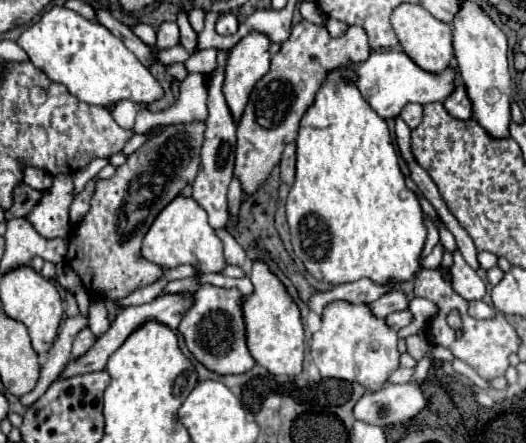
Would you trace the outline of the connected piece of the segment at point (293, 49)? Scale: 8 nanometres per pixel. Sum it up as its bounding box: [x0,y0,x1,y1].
[234,20,370,198]

